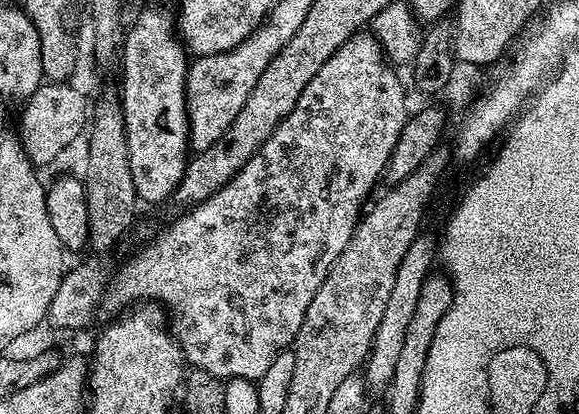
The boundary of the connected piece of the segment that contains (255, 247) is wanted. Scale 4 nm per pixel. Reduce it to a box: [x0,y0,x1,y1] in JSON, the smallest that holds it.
[47,30,407,381]

